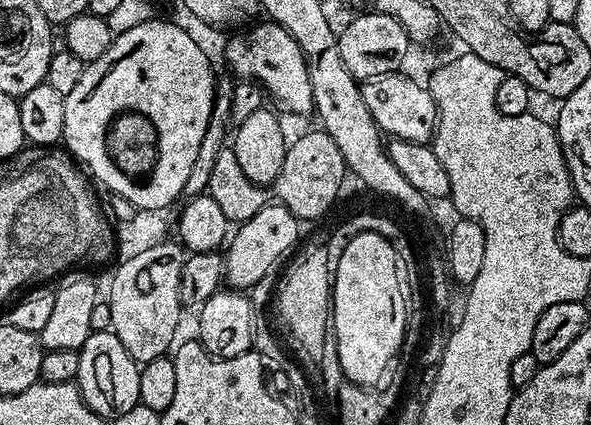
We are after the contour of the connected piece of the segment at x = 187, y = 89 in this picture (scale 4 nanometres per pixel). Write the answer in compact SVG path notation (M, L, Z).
M152 19L141 23L137 27L129 27L129 31L124 33L114 34L110 47L96 61L86 62L77 87L73 87L73 91L69 91L69 95L63 99L65 123L63 124L61 141L62 144L67 144L68 151L72 153L70 156L92 178L95 176L107 188L105 190L108 194L123 196L139 211L171 207L174 206L175 200L180 200L185 187L185 179L189 179L189 170L193 167L193 159L197 159L197 147L201 147L201 139L205 139L205 127L209 123L209 115L215 102L216 92L215 73L211 70L211 61L203 54L202 47L181 26L174 25L171 21Z

